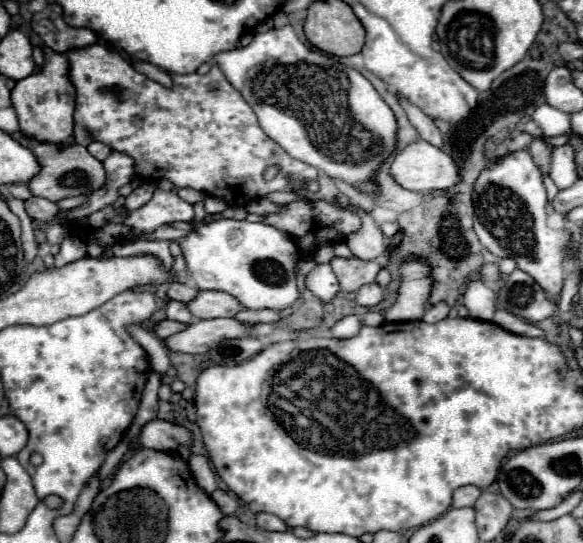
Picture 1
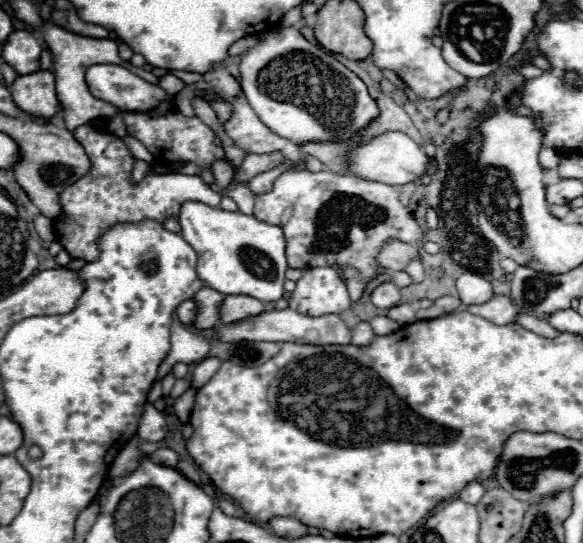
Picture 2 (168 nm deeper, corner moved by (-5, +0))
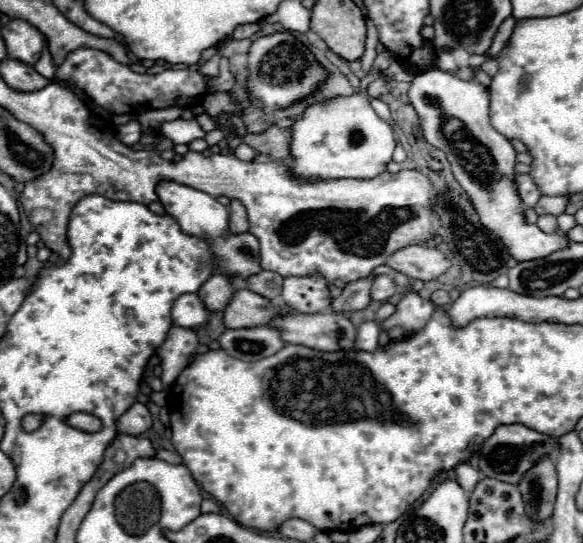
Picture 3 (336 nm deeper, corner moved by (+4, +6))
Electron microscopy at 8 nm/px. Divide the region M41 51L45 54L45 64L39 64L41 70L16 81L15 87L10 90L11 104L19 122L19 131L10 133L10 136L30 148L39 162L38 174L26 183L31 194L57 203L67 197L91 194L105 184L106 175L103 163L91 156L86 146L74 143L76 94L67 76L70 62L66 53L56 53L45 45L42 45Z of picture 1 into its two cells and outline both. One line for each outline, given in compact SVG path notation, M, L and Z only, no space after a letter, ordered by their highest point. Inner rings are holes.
M42 45L40 52L45 54L45 64L41 62L41 70L33 72L30 77L16 81L15 87L10 90L12 107L17 113L19 130L36 141L73 144L73 115L75 109L75 88L71 84L67 73L70 62L66 53L56 53L48 46Z
M13 132L10 136L18 140L23 146L27 146L37 157L39 162L39 172L26 183L32 195L45 198L50 202L57 203L67 197L77 197L83 194L92 193L101 188L106 182L106 175L103 163L91 156L86 146L77 143L59 144L36 141L35 138L28 137L23 132Z

